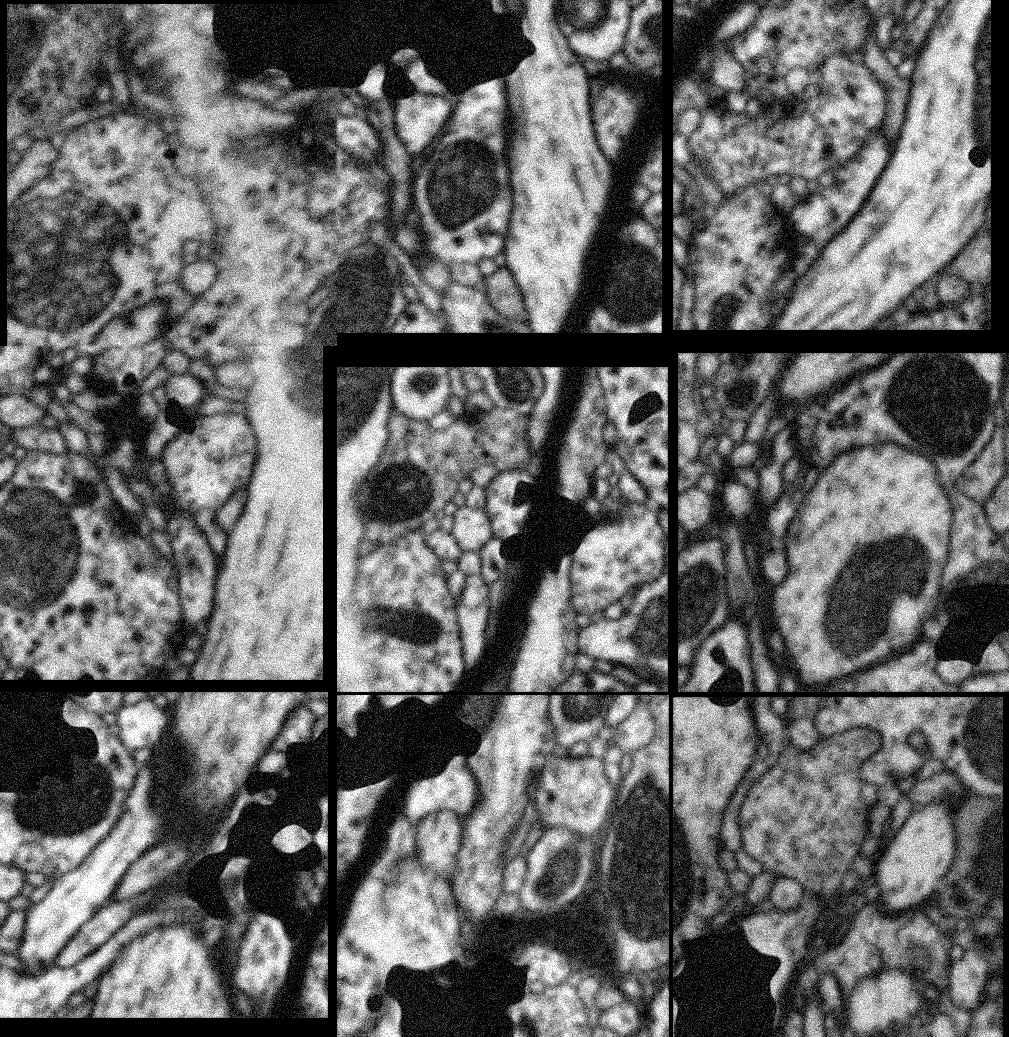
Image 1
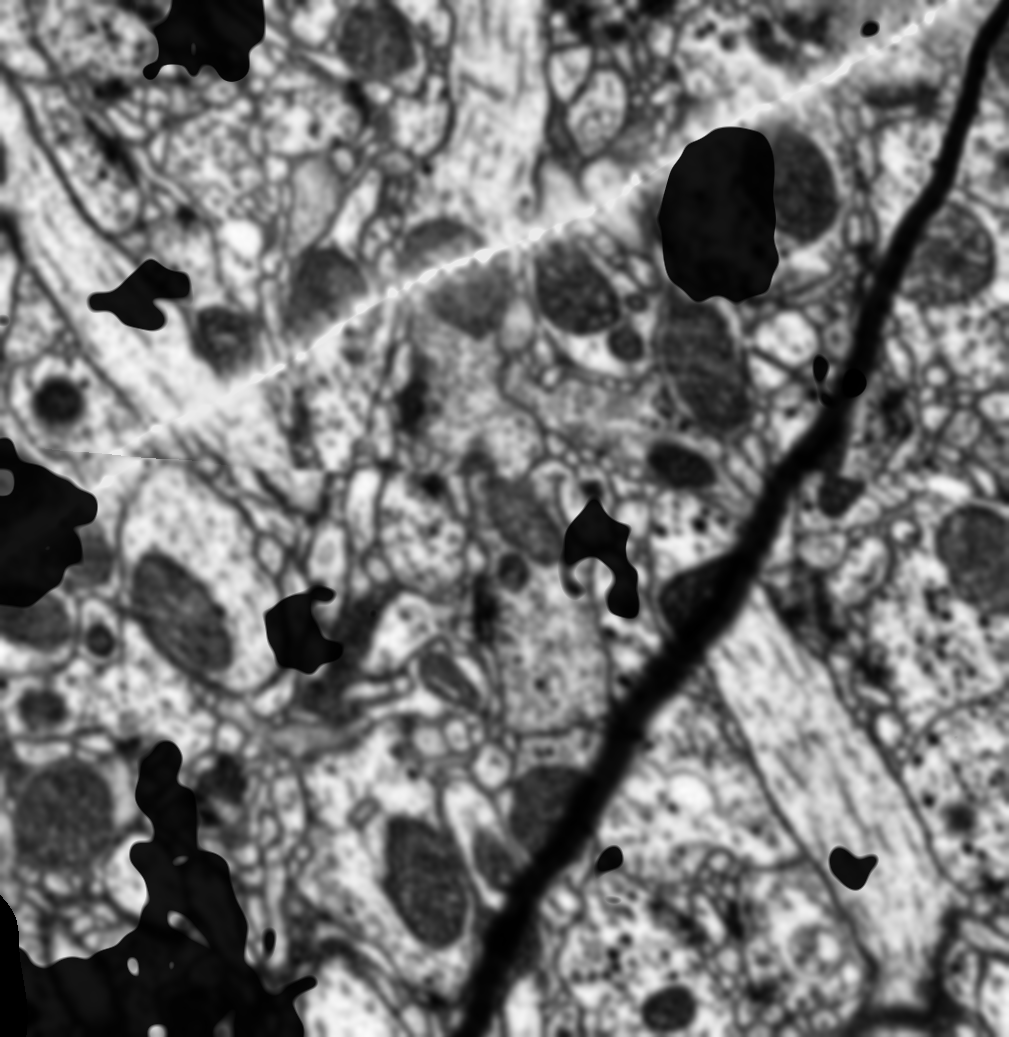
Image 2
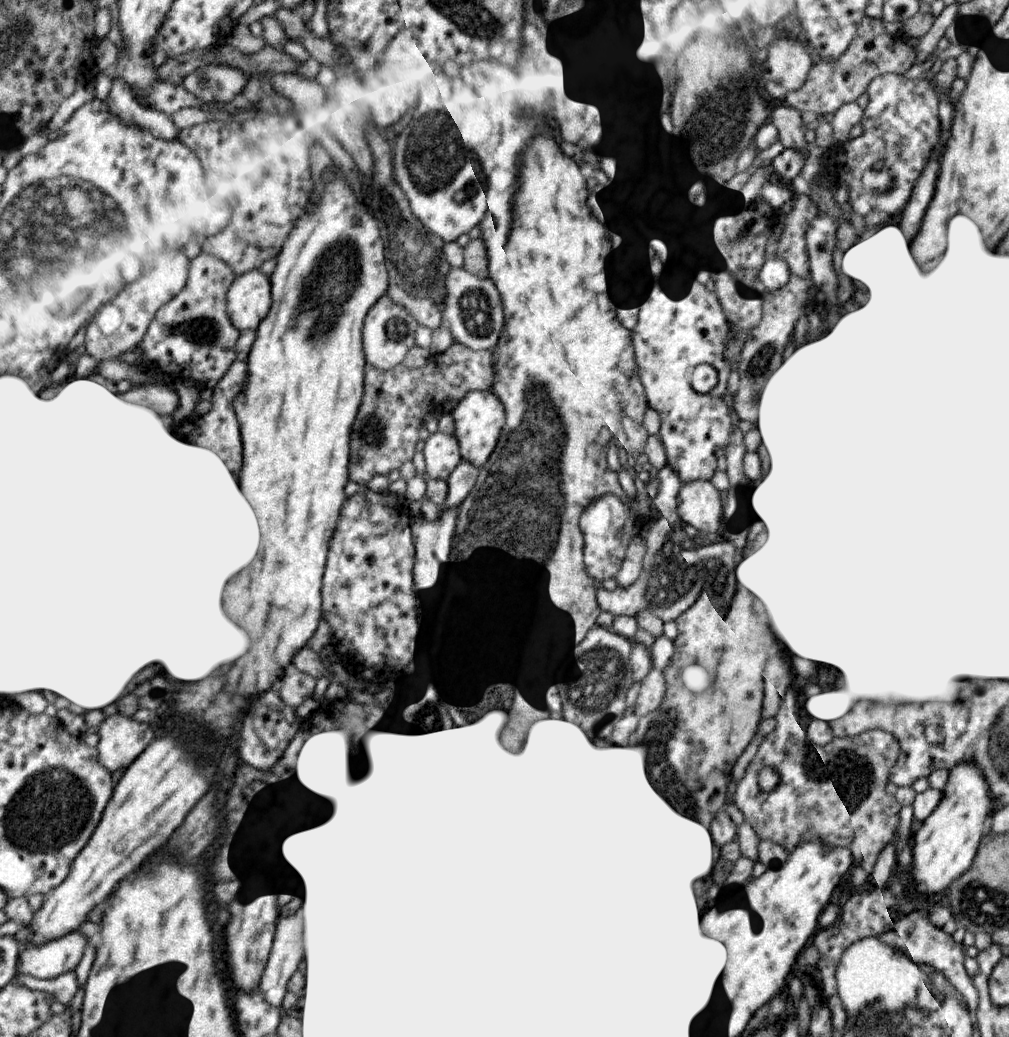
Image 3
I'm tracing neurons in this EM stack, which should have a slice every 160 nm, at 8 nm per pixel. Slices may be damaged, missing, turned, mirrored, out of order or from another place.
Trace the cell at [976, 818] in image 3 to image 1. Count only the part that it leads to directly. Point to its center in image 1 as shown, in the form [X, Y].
[906, 873]

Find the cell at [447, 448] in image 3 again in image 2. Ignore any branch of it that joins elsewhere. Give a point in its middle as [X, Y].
[633, 518]

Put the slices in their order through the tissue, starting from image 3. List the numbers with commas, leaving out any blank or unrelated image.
3, 1, 2

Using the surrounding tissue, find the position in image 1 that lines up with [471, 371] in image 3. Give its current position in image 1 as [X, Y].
[513, 430]

